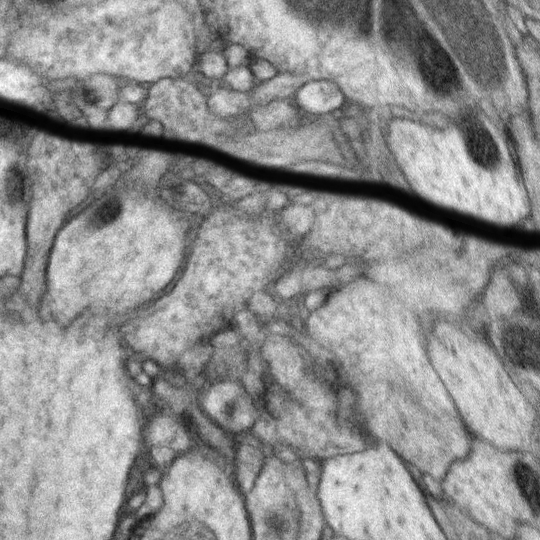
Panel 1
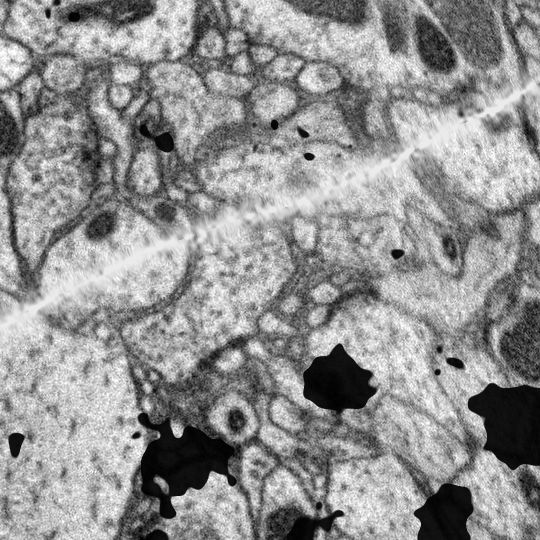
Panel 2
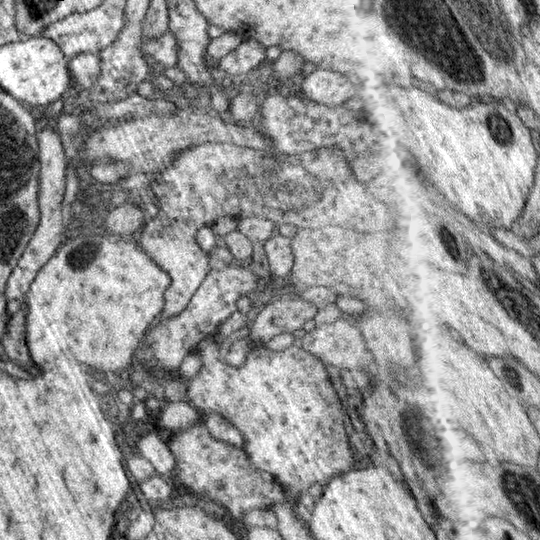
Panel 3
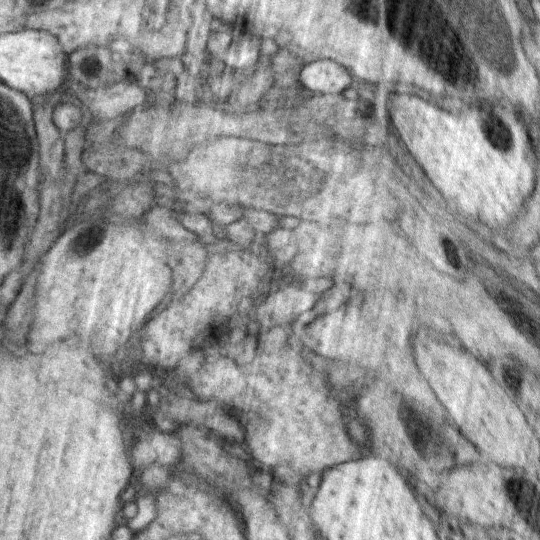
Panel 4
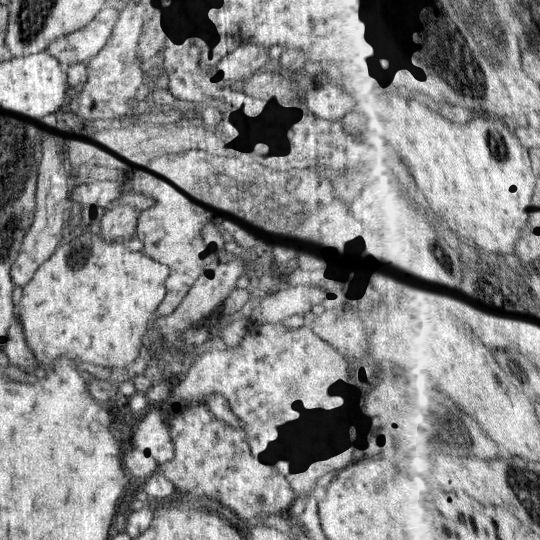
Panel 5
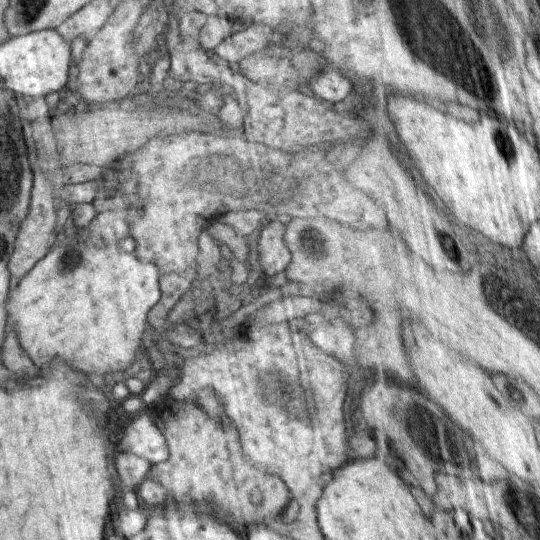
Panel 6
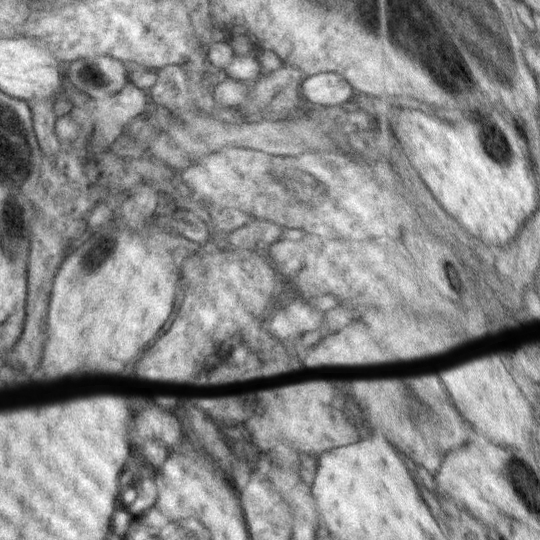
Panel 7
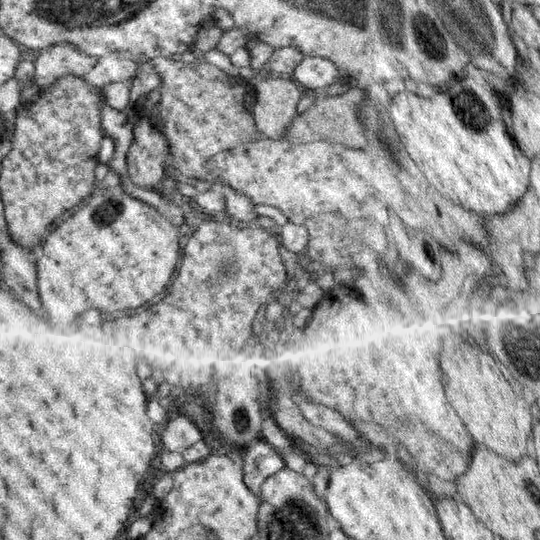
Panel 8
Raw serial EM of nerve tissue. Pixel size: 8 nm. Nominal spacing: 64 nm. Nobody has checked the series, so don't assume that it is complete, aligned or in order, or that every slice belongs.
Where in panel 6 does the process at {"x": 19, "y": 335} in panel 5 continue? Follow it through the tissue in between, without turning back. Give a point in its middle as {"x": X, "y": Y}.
{"x": 13, "y": 358}

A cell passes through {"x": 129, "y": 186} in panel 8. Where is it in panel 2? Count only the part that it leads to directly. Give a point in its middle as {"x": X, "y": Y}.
{"x": 173, "y": 219}

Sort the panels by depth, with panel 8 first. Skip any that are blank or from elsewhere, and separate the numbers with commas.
8, 2, 1, 7, 4, 3, 5, 6

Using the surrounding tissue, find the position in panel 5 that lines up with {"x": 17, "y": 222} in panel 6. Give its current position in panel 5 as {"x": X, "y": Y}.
{"x": 21, "y": 225}

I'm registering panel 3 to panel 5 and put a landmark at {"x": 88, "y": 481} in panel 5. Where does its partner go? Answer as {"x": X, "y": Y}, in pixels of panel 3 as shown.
{"x": 84, "y": 490}

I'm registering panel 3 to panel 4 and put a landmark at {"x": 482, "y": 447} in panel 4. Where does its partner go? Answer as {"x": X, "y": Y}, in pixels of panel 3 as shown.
{"x": 479, "y": 439}

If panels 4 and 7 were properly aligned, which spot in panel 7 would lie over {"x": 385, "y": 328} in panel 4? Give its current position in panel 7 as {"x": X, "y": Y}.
{"x": 389, "y": 354}

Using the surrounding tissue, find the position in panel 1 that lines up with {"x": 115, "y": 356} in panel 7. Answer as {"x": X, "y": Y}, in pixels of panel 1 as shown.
{"x": 115, "y": 310}

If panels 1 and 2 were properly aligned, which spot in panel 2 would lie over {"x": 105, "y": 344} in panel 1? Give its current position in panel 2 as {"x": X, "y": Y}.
{"x": 110, "y": 352}

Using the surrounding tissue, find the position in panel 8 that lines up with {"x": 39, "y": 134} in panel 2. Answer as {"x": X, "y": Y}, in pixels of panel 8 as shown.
{"x": 38, "y": 130}

